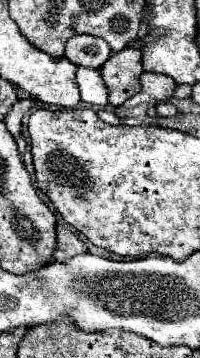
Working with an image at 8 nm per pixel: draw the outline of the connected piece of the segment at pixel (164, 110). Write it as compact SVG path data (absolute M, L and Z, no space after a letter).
M160 102L160 104L156 104L156 114L160 118L176 118L178 108L174 104L170 104L170 102Z

